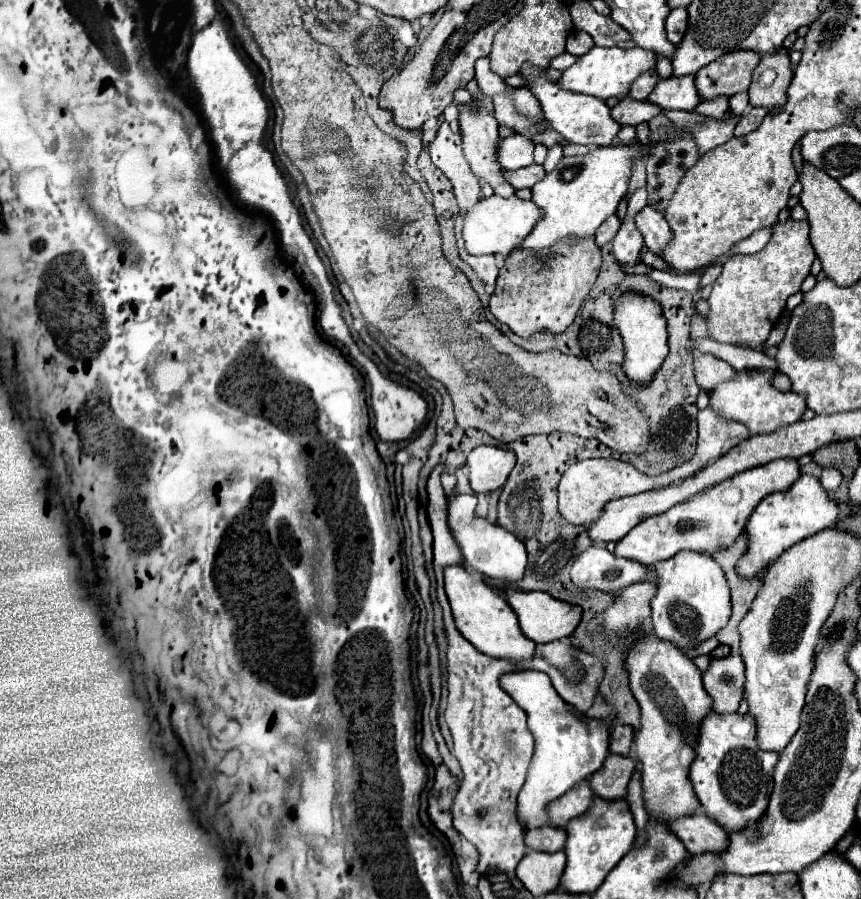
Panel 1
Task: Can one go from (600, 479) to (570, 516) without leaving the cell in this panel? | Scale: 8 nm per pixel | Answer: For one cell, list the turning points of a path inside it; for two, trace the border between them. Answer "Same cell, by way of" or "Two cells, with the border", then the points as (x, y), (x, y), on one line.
Same cell, by way of (583, 500)

